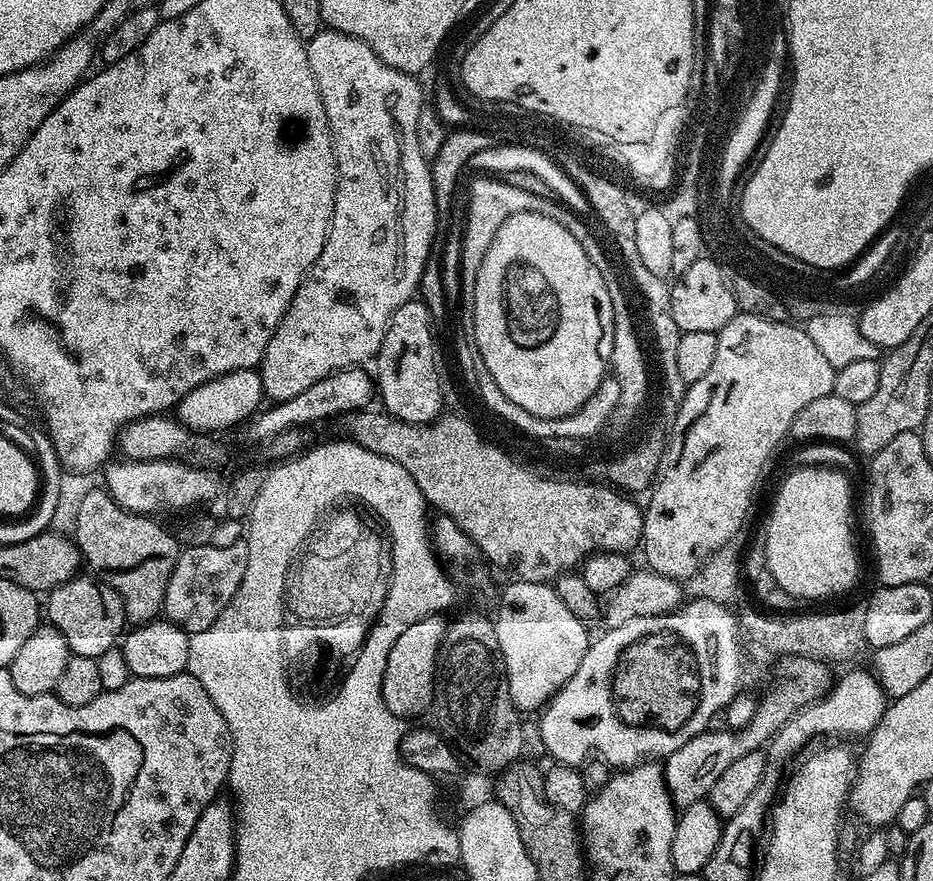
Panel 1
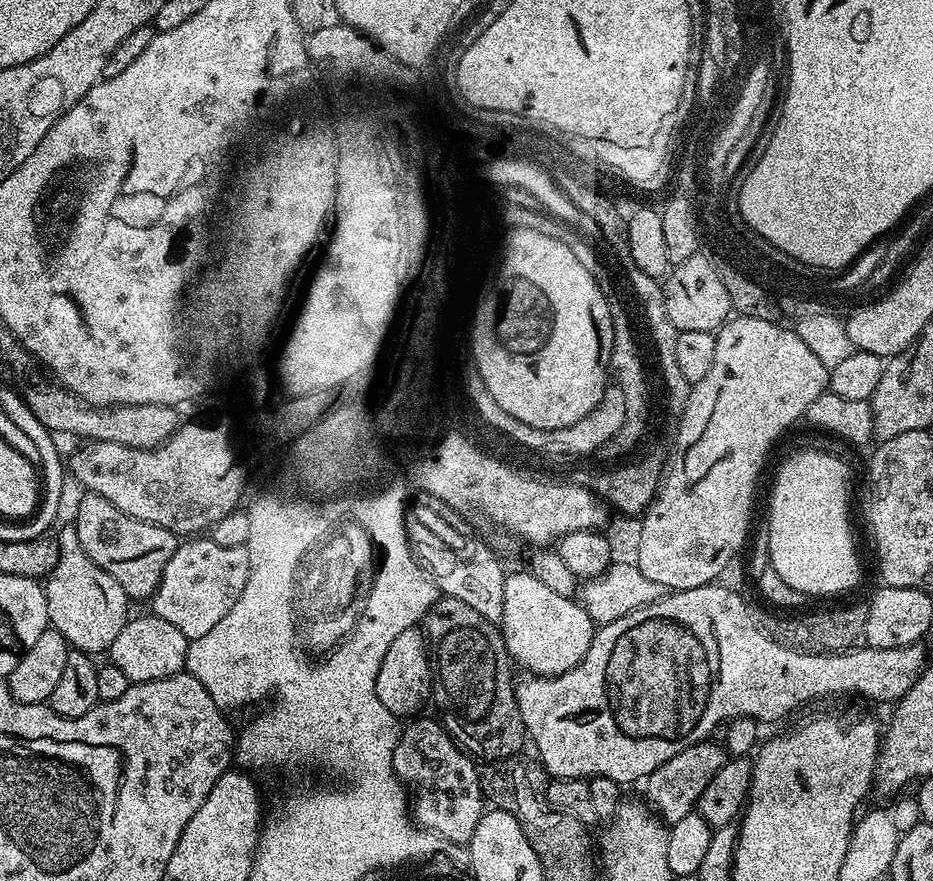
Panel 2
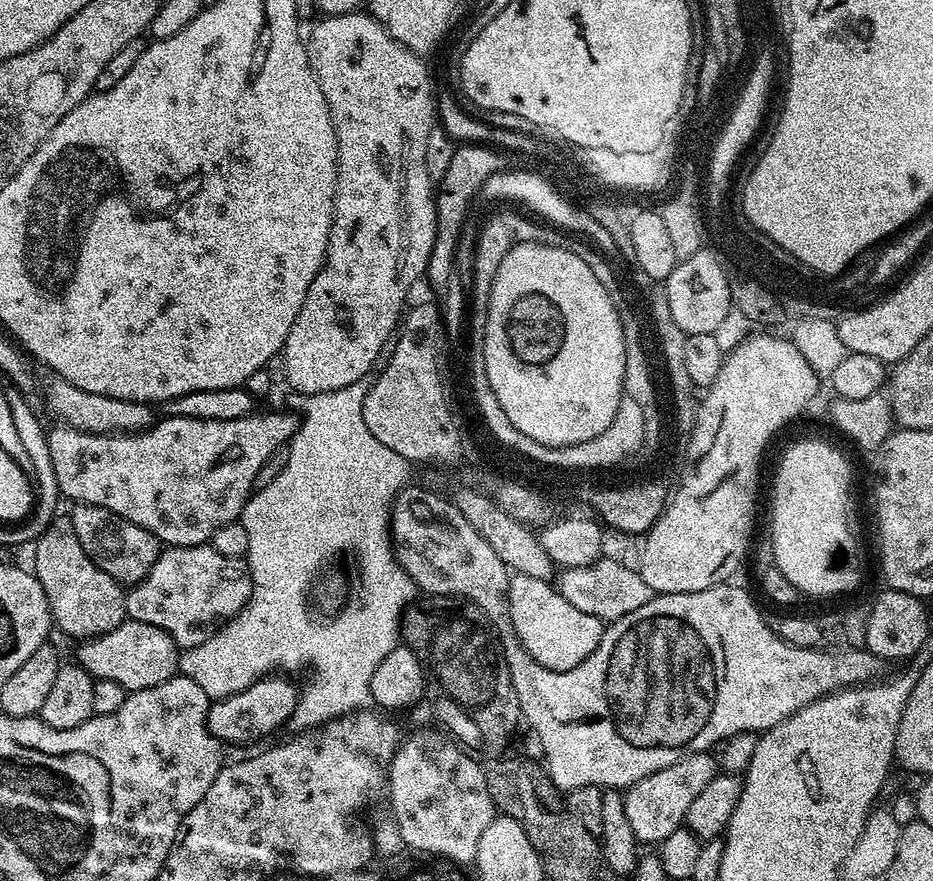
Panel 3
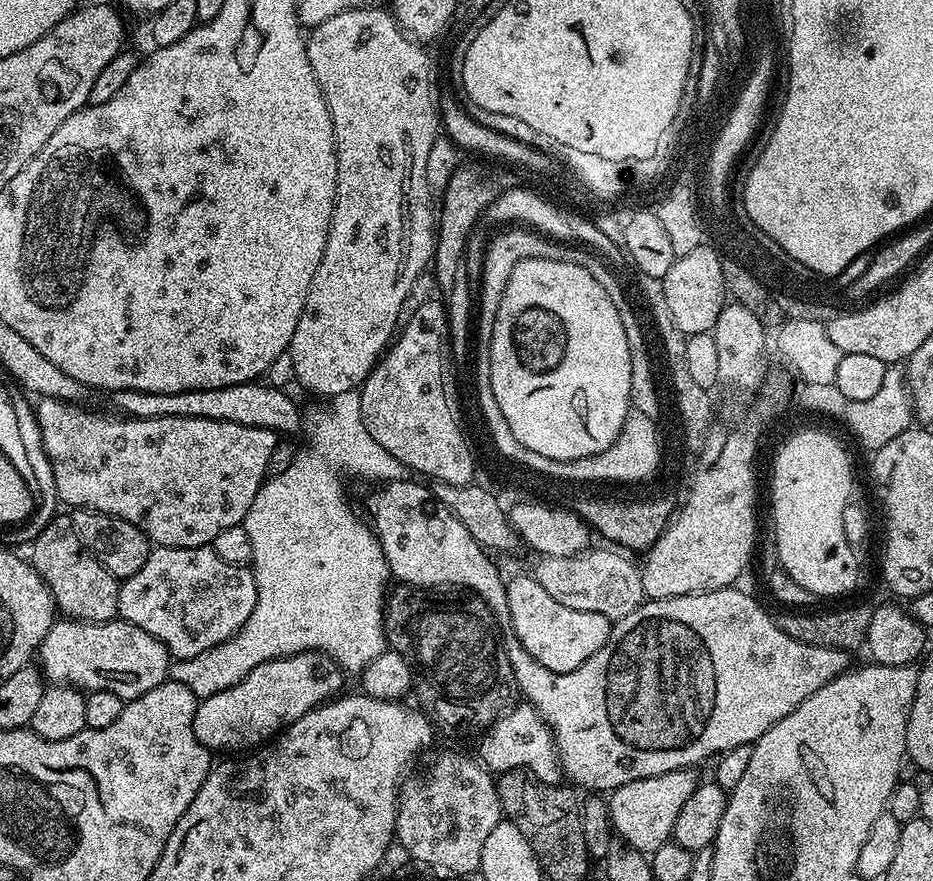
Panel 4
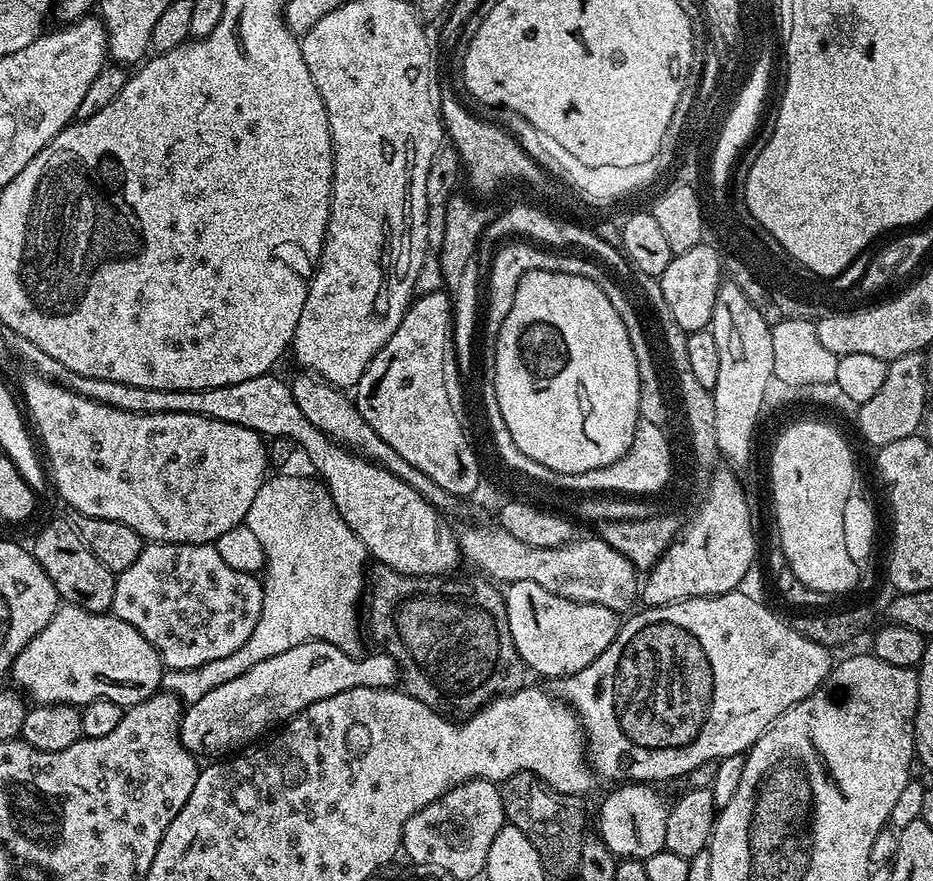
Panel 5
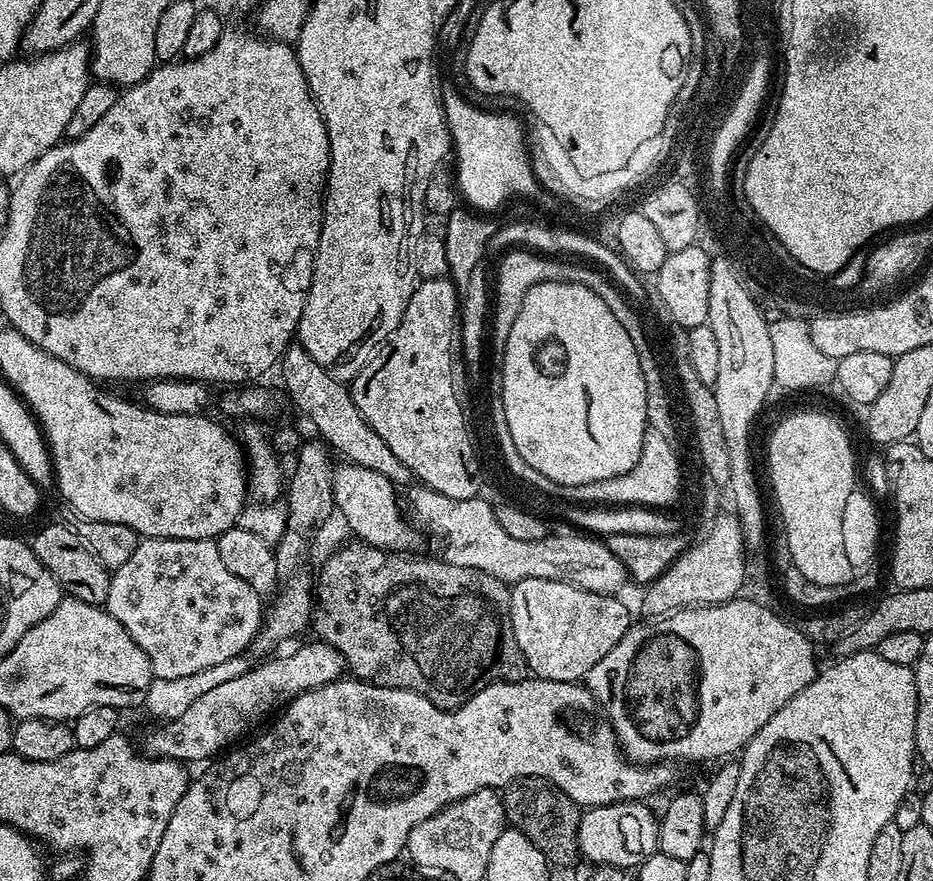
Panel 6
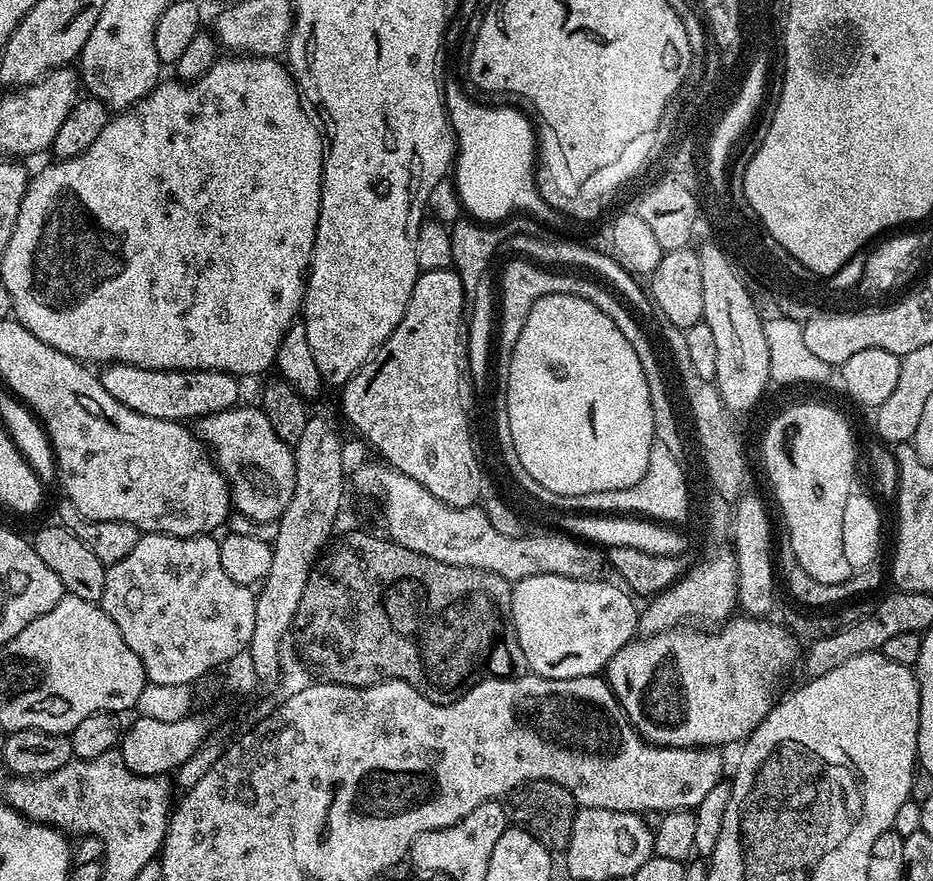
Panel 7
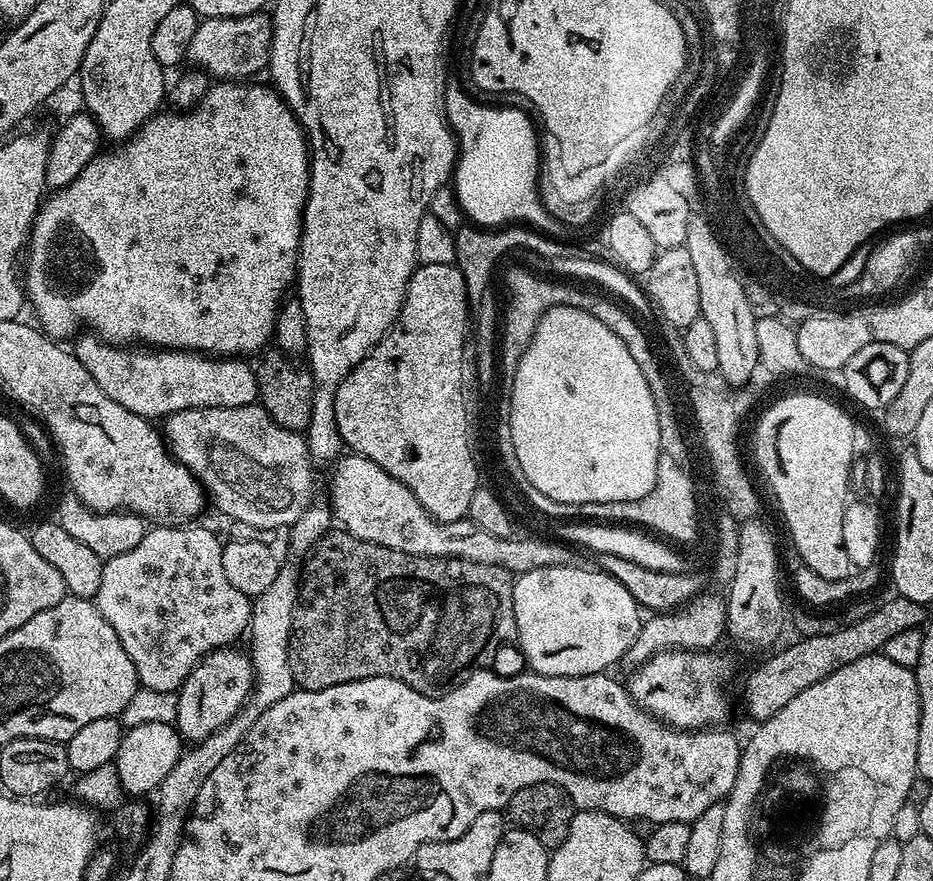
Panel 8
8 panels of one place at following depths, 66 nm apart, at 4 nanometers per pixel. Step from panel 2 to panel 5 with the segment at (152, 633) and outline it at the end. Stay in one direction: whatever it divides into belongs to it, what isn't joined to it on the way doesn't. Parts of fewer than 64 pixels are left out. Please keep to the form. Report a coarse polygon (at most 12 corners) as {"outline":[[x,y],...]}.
{"outline":[[61,603],[14,658],[33,705],[161,691],[158,650],[122,618]]}

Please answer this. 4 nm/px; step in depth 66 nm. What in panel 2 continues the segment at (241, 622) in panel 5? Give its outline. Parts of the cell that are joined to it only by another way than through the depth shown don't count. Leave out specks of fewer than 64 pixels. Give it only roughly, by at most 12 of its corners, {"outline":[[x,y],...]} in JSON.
{"outline":[[189,544],[151,598],[191,642],[246,590],[245,545]]}

